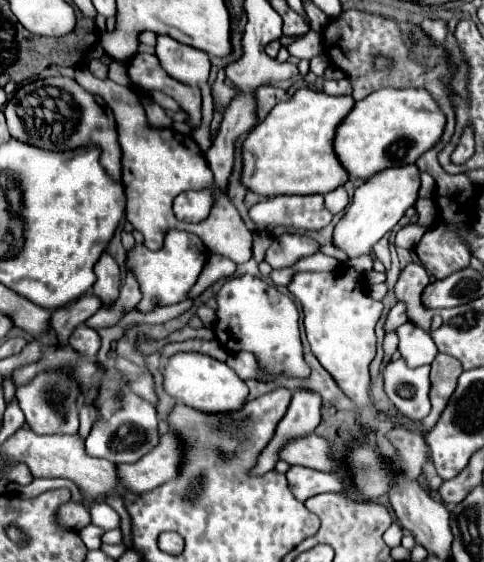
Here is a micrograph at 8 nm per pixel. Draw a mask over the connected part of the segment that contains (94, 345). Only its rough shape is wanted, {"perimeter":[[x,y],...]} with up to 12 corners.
{"perimeter":[[79,326],[69,336],[69,346],[95,358],[101,346],[99,334]]}

